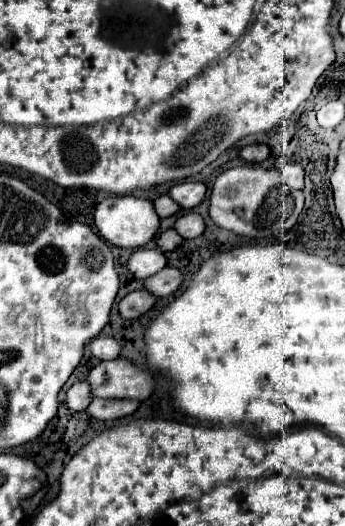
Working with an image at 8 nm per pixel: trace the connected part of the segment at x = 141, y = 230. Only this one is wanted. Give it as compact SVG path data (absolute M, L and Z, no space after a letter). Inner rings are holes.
M115 195L115 197L107 197L103 199L97 209L95 209L95 225L101 233L101 237L117 247L143 247L147 245L157 229L159 229L159 217L153 209L153 203L149 199L139 199L133 195Z

